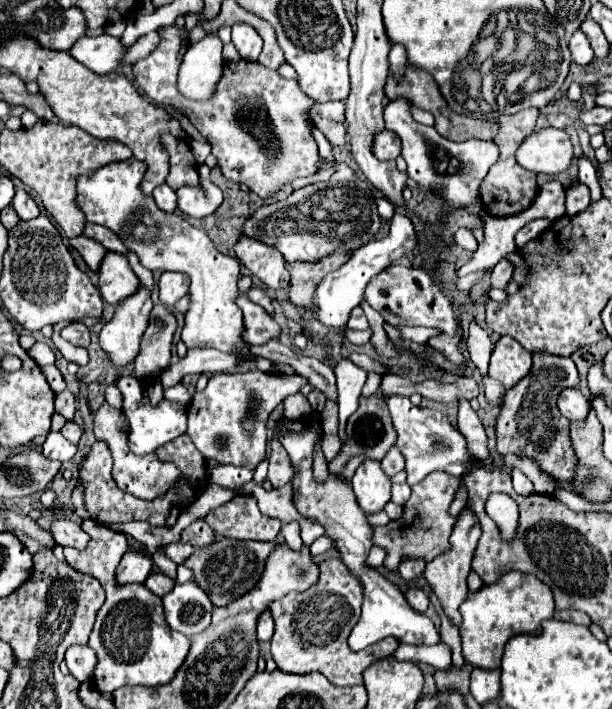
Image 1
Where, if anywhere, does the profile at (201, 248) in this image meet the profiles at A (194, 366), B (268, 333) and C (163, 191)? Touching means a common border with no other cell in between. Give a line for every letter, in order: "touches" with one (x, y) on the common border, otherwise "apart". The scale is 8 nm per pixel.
A: touches (217, 348)
B: touches (243, 320)
C: touches (160, 209)

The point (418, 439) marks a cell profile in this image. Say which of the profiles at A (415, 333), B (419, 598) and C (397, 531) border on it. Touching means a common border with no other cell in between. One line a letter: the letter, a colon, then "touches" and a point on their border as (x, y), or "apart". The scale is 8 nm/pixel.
A: apart
B: apart
C: touches (434, 471)

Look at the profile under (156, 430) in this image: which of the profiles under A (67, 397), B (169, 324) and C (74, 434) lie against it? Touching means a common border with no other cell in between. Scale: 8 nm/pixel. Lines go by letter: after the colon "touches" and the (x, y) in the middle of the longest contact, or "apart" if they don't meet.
A: apart
B: touches (137, 380)
C: apart

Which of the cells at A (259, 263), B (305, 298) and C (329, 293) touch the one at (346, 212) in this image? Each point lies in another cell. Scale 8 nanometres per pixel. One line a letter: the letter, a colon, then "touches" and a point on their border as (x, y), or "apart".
A: touches (264, 243)
B: touches (318, 259)
C: touches (365, 244)

